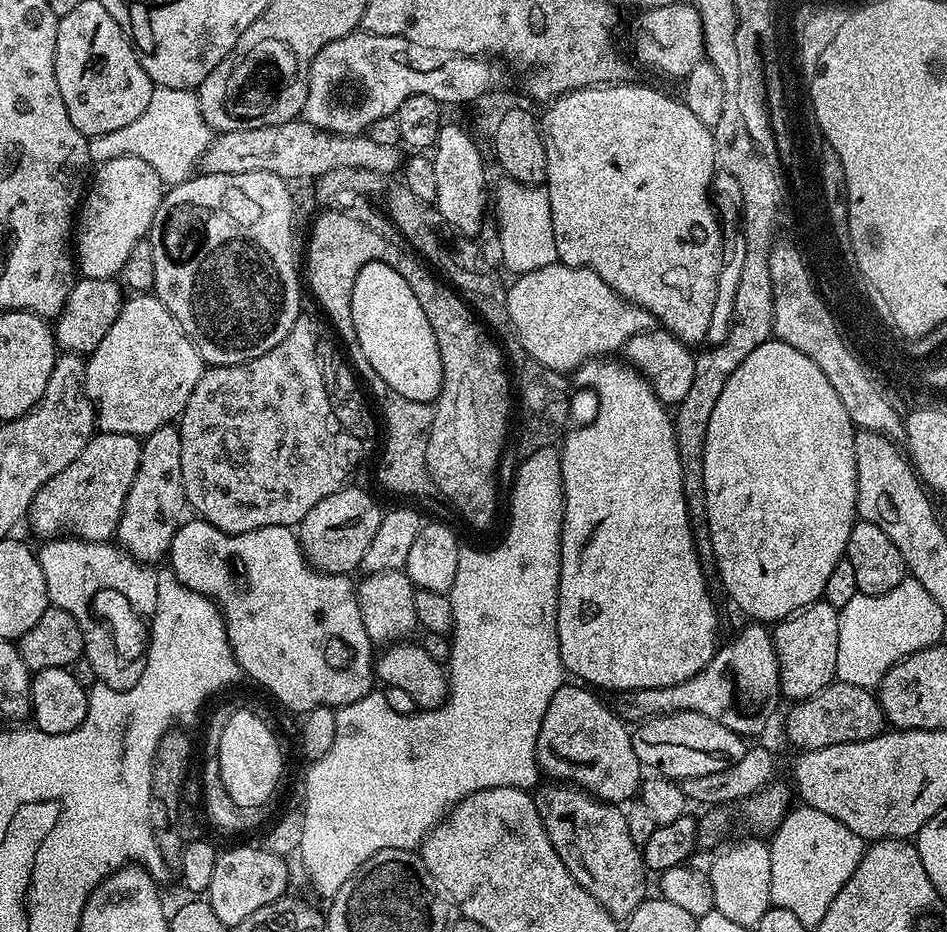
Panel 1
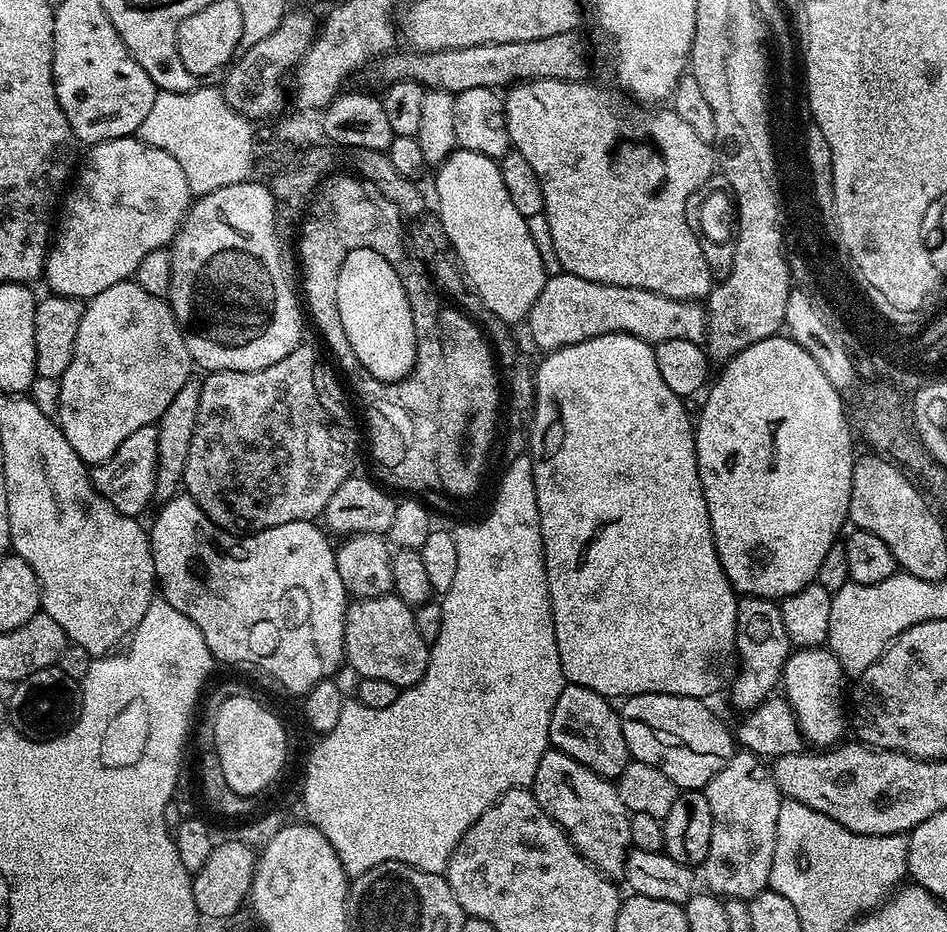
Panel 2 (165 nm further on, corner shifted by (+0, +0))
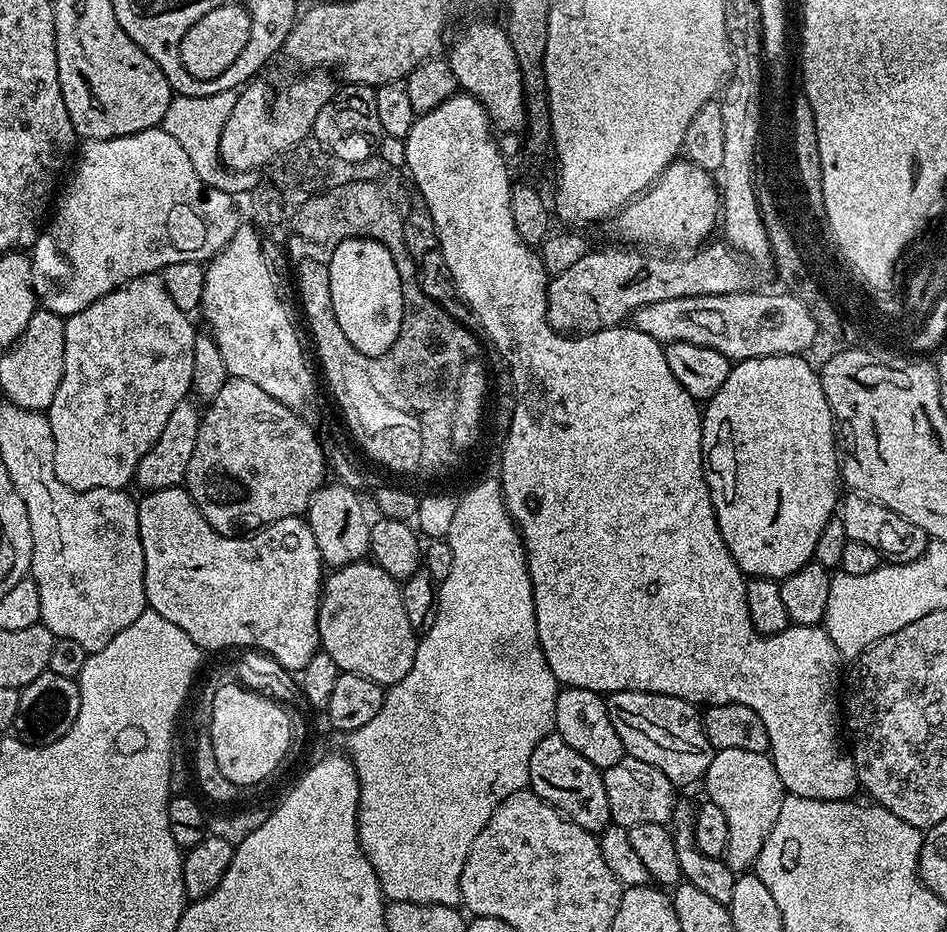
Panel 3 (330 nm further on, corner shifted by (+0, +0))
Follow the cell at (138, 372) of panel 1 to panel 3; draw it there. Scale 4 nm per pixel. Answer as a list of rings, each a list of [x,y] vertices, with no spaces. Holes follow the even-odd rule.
[[[159,274],[139,276],[130,282],[126,282],[121,288],[115,288],[110,294],[98,298],[86,310],[78,310],[78,314],[67,317],[64,321],[66,330],[66,366],[62,374],[62,382],[58,382],[58,390],[54,393],[54,402],[46,410],[50,430],[54,434],[54,474],[58,482],[62,482],[67,488],[73,488],[76,492],[85,492],[95,488],[119,488],[127,489],[133,483],[138,462],[158,442],[162,434],[162,426],[174,414],[174,406],[178,402],[189,399],[192,392],[192,379],[194,378],[194,342],[196,341],[197,329],[192,329],[189,313],[178,310],[170,294],[166,294],[166,286]]]

